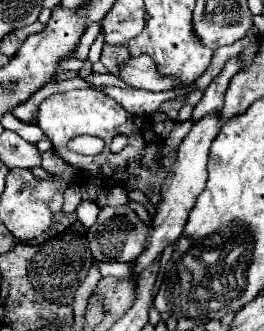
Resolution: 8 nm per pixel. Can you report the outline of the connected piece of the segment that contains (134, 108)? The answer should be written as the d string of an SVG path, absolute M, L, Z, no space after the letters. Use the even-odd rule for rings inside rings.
M103 86L101 88L107 96L111 96L115 102L119 102L127 112L131 114L141 114L141 116L149 116L153 114L161 102L179 96L183 94L185 90L165 90L165 92L149 92L149 90L135 90L135 88L129 88L129 90L123 90L123 88L115 88L115 86Z

